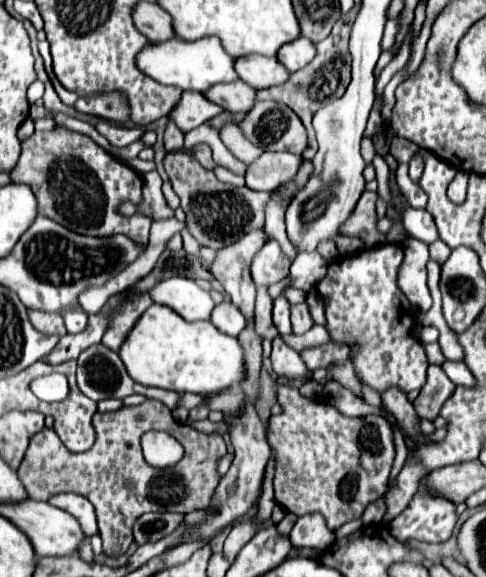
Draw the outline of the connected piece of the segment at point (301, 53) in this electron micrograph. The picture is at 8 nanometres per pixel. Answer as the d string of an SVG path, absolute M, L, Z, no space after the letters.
M299 37L299 39L283 45L277 53L277 59L289 71L299 71L307 63L311 63L313 55L315 55L315 43L311 43L311 39L307 39L307 37Z

